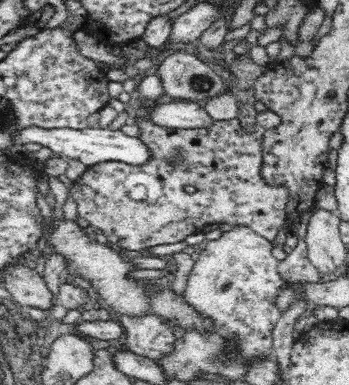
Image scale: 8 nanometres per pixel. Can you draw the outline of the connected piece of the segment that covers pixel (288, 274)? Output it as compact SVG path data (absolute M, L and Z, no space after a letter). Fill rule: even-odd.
M301 239L297 242L292 252L278 263L279 275L287 282L305 281L316 283L323 279L321 270L317 269L308 258L306 241Z

